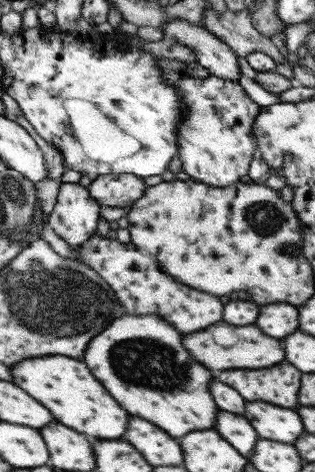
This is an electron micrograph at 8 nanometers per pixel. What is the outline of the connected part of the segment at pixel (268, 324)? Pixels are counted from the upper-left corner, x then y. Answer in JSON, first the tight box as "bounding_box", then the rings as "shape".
{"bounding_box":[255,304,299,339],"shape":[[[288,304],[263,305],[259,306],[255,323],[257,327],[261,327],[261,331],[265,331],[265,335],[273,335],[275,339],[279,339],[298,330],[299,314],[295,306]]]}

